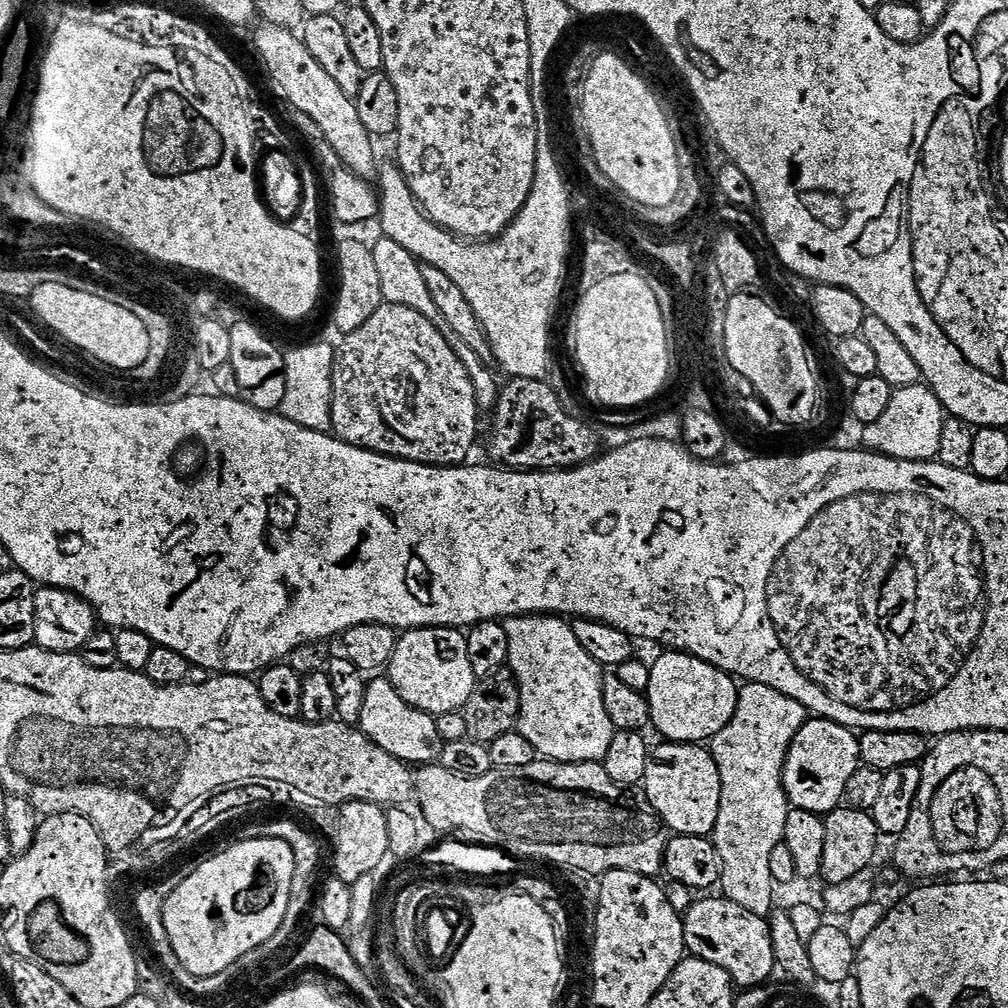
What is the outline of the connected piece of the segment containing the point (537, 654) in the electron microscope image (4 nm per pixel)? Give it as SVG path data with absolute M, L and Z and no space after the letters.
M512 616L503 621L510 641L508 665L520 688L520 722L518 730L545 759L563 764L599 763L603 761L615 728L603 703L605 671L578 643L569 621L556 616Z

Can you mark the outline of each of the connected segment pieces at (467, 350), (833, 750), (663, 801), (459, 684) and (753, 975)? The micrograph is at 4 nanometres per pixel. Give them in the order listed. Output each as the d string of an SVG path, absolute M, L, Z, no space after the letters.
M385 236L379 237L379 239L376 244L373 243L371 249L374 254L374 264L378 269L378 278L381 279L385 303L409 306L410 309L418 310L418 314L425 316L435 326L442 334L442 338L446 338L446 342L450 342L454 354L458 354L458 358L462 362L462 366L466 366L466 374L470 374L470 378L474 382L476 405L480 407L481 413L490 414L496 409L501 385L496 384L495 374L488 369L490 367L489 361L478 358L478 354L474 354L474 349L460 335L454 334L454 329L446 323L446 317L439 312L438 306L434 306L434 298L430 295L430 289L426 287L426 277L422 275L424 265L393 239Z
M809 718L802 730L798 730L784 763L784 793L788 796L789 805L821 814L834 811L835 808L841 807L846 794L846 782L850 782L854 770L861 767L861 764L860 741L853 729L844 728L832 720Z
M660 742L657 748L655 745L648 758L642 792L647 796L650 806L654 806L654 810L662 818L669 833L677 836L711 837L714 826L718 822L718 810L722 802L722 778L718 774L718 766L707 747L700 744L671 742Z
M410 628L397 639L386 679L410 706L441 716L459 712L470 702L478 683L474 666L470 666L467 635L459 628Z
M700 900L683 913L684 947L689 957L714 962L730 974L737 989L755 989L767 985L772 971L777 971L774 943L771 941L769 921L758 914L750 914L746 906L720 900Z

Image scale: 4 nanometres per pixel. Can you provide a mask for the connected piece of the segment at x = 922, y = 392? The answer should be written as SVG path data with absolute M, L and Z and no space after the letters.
M927 383L895 389L890 398L890 406L882 413L882 418L878 418L878 422L863 425L863 447L869 452L880 452L895 460L935 461L939 454L945 419L944 407Z

